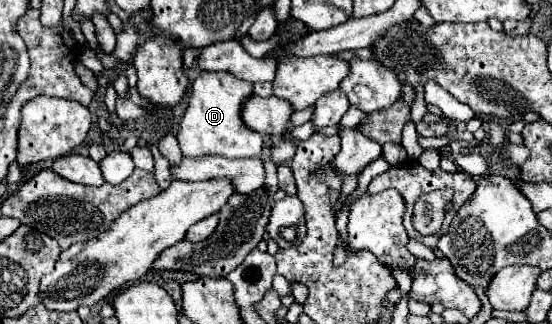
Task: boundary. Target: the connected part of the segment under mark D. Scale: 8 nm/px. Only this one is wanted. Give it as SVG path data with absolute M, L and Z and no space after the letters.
M202 72L190 90L188 110L178 128L180 150L188 158L224 156L224 158L256 158L262 154L262 136L242 124L242 102L252 94L252 84L242 82L226 72L206 74Z

